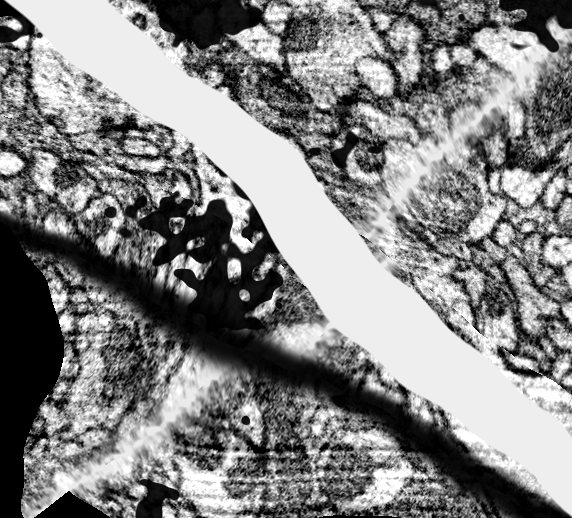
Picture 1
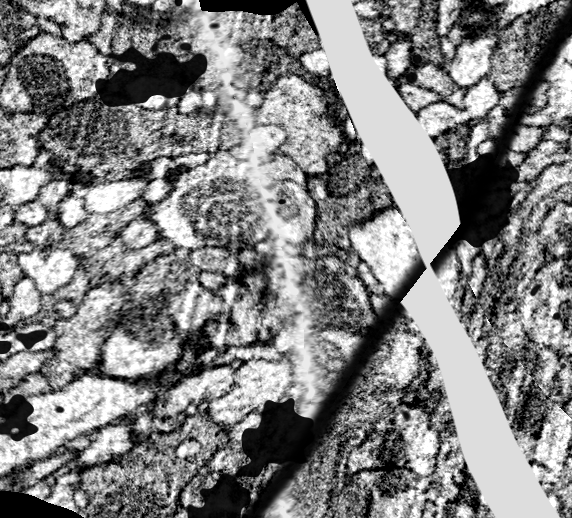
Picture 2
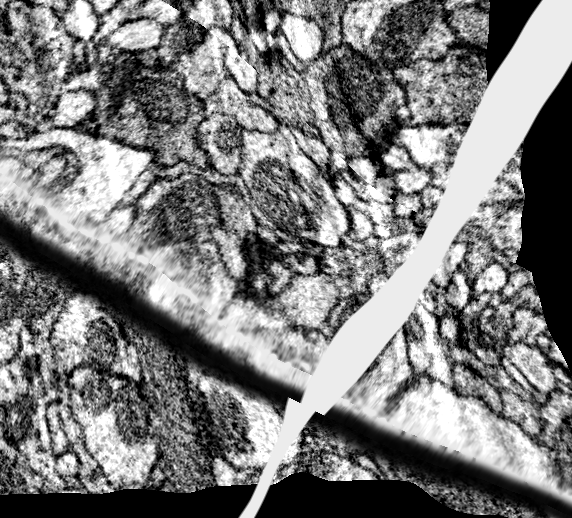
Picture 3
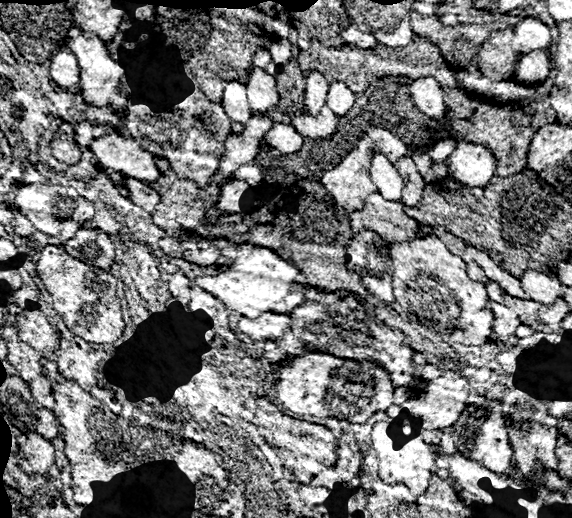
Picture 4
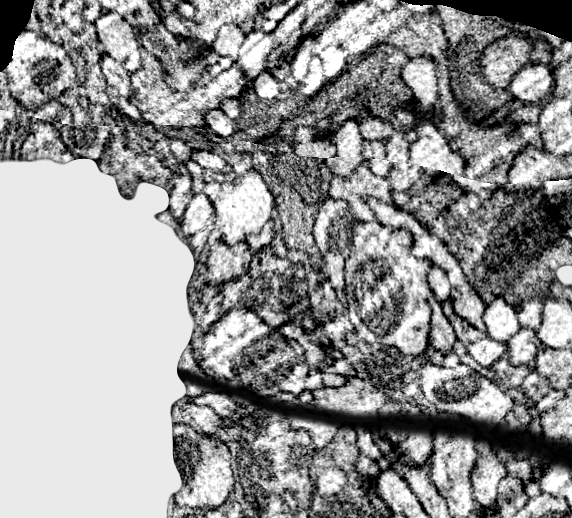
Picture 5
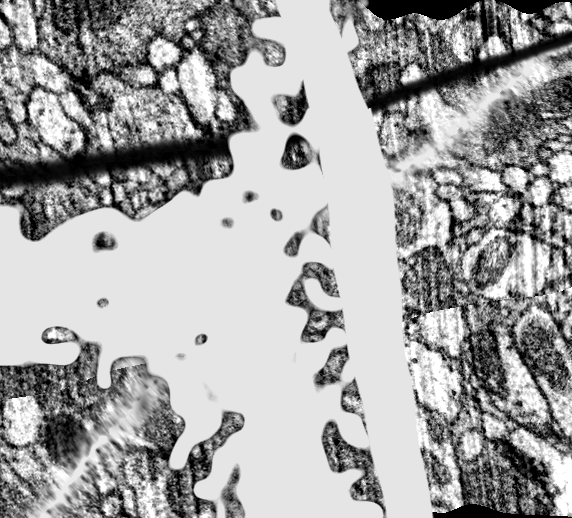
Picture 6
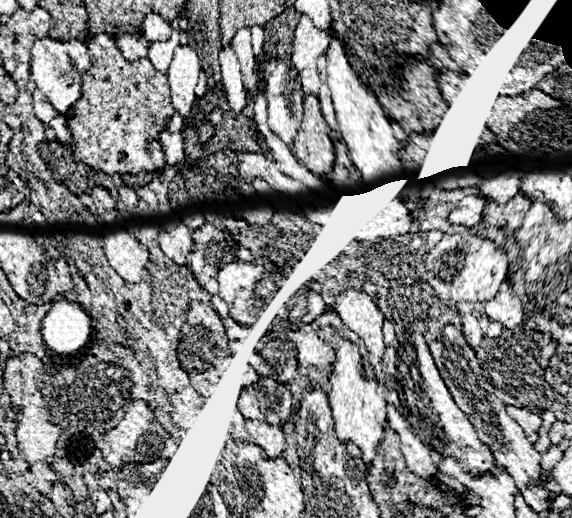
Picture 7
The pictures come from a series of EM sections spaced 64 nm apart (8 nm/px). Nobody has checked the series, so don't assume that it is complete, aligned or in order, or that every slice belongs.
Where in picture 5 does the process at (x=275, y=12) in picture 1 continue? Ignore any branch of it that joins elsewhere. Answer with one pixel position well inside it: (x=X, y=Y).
(x=314, y=81)

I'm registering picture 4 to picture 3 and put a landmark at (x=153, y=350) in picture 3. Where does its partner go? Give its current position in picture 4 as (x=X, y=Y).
(x=258, y=498)

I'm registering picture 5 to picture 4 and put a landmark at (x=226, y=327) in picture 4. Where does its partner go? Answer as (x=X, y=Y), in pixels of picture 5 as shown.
(x=205, y=243)

